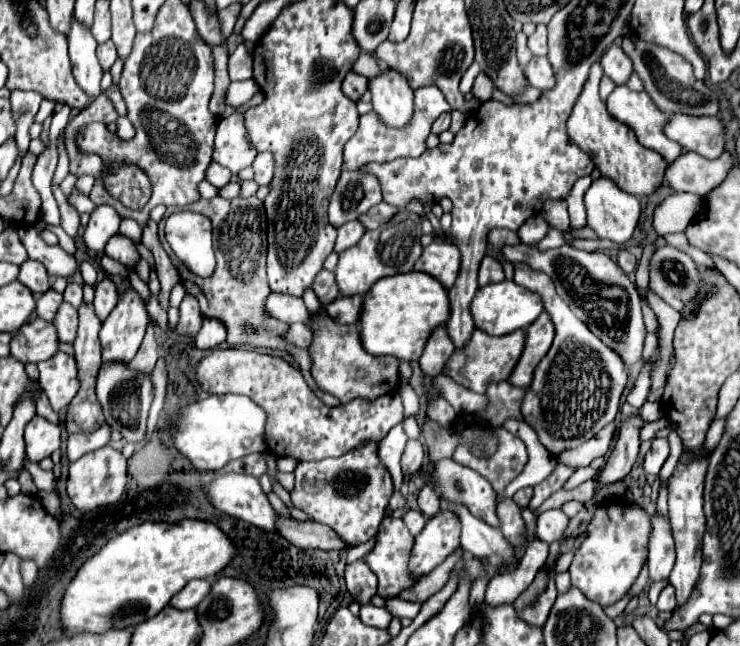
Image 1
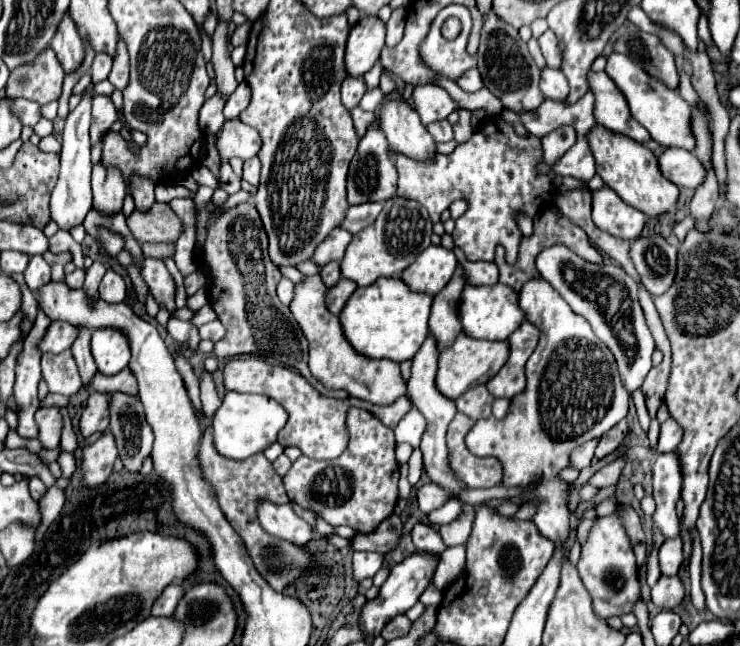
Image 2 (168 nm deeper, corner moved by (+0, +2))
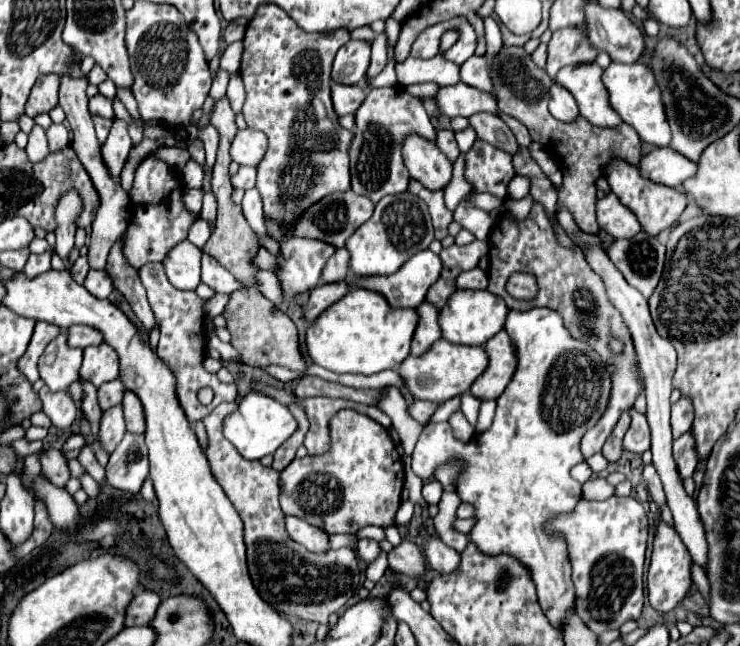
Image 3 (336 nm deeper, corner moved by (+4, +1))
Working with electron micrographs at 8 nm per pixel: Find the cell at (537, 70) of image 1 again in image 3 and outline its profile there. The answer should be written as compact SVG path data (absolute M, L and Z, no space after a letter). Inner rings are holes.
M559 83L551 85L551 99L549 99L549 113L559 121L573 121L579 111L573 95Z

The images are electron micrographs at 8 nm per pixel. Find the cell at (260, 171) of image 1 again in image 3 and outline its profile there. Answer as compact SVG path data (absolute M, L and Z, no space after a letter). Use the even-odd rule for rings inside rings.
M239 167L237 175L231 177L235 189L251 189L255 187L255 167Z

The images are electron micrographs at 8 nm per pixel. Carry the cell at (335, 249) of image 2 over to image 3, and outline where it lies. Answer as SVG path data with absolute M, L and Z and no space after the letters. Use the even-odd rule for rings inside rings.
M295 237L283 241L281 243L283 259L279 257L281 271L277 273L277 277L281 279L285 301L291 301L297 293L317 287L321 269L335 251L337 249L331 243L319 239Z

